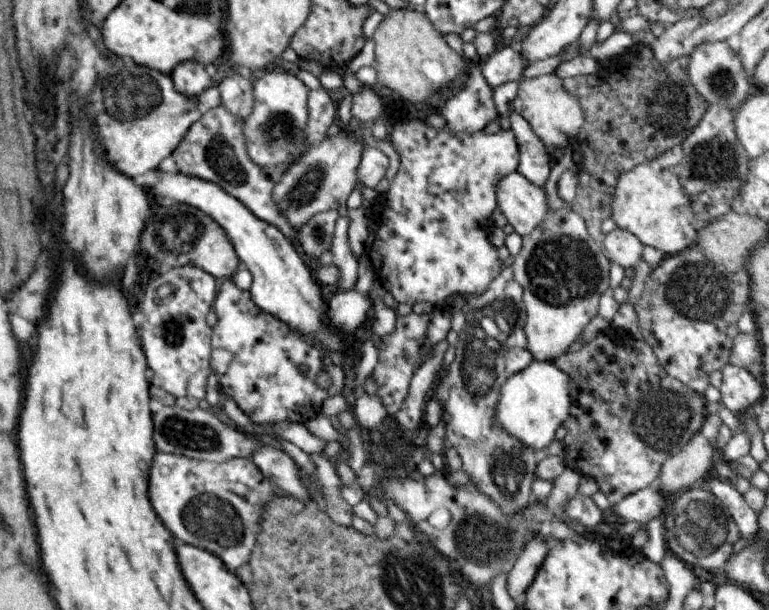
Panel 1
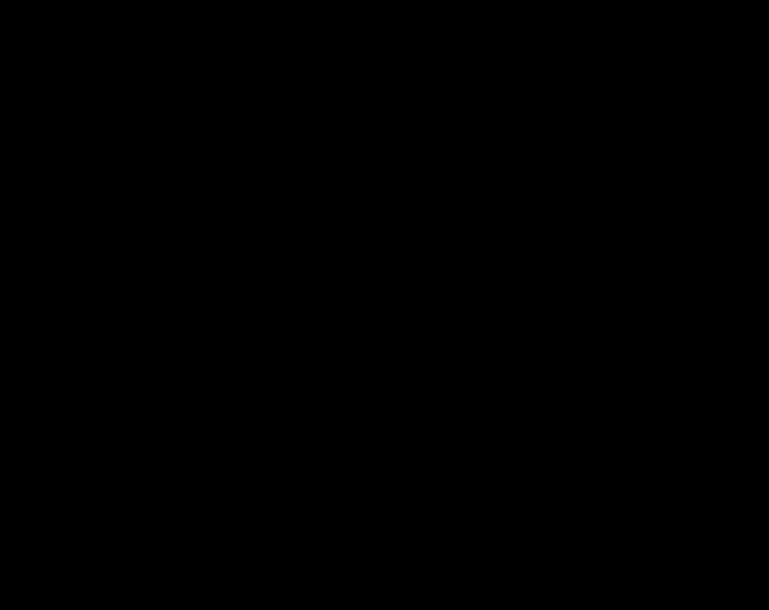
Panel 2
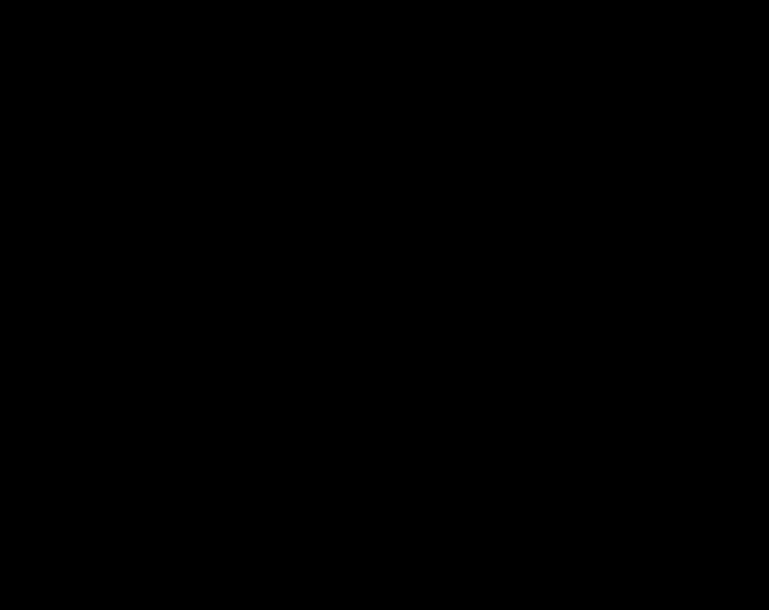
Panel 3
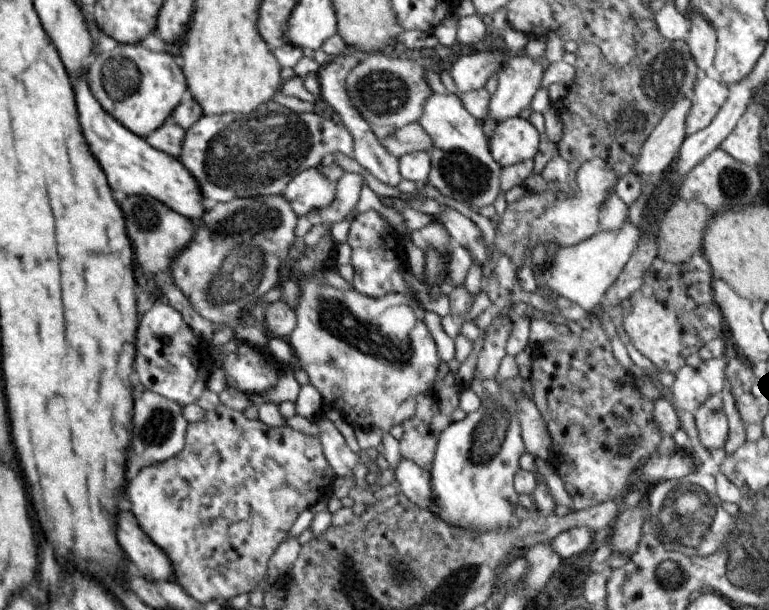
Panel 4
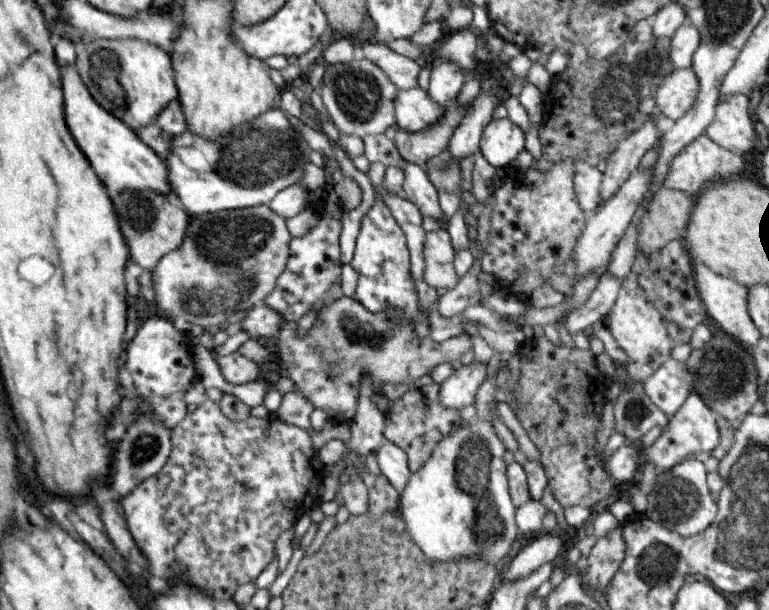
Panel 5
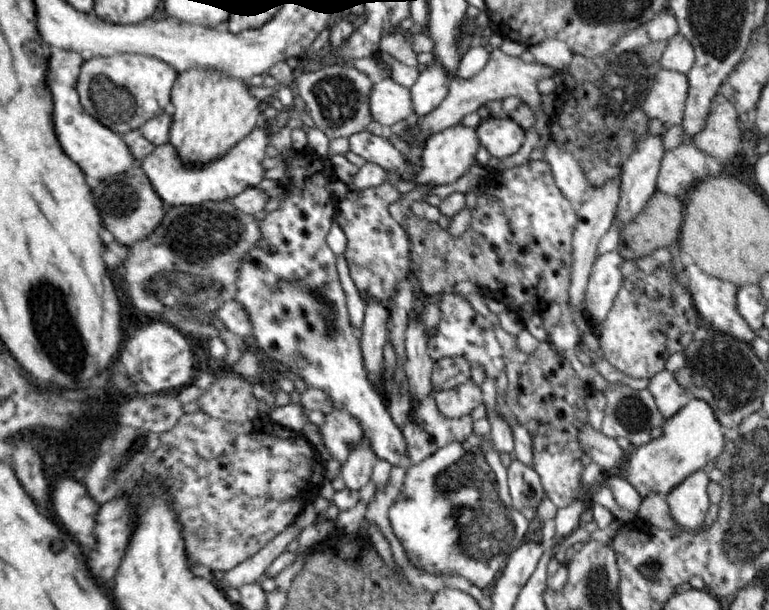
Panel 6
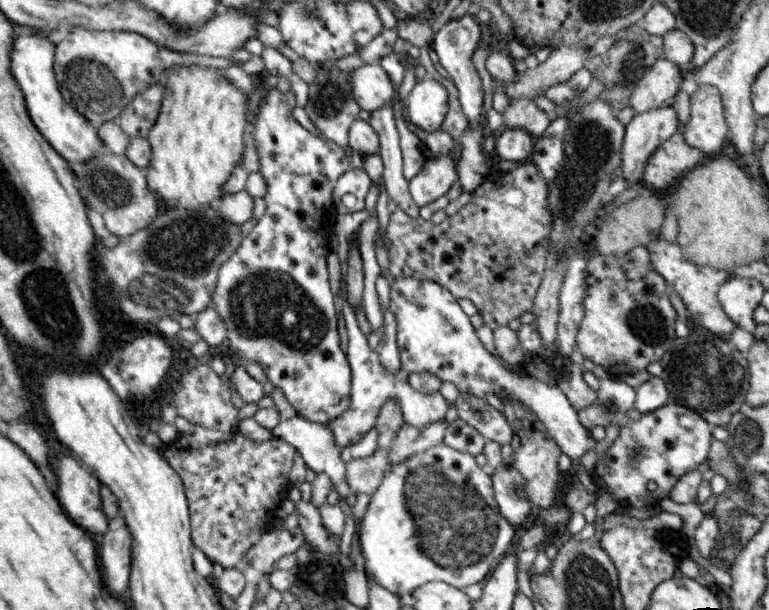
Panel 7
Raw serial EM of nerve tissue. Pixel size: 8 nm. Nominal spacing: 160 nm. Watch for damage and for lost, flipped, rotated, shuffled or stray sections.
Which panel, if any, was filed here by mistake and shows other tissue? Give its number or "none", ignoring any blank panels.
none

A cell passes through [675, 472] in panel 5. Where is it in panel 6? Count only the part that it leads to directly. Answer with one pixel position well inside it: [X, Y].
[689, 504]

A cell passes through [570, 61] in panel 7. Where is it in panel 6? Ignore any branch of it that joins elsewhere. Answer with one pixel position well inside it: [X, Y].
[505, 76]

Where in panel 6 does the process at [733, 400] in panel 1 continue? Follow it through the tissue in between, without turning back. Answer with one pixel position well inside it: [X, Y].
[693, 438]

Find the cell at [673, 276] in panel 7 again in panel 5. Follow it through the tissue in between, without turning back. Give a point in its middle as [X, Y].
[727, 302]

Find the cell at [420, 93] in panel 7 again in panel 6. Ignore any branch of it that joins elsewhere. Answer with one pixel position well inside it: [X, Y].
[430, 91]

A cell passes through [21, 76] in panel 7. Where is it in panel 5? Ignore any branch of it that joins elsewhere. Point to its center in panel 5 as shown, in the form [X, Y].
[121, 159]

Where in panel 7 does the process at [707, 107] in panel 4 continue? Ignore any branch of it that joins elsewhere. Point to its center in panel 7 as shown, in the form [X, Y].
[659, 88]

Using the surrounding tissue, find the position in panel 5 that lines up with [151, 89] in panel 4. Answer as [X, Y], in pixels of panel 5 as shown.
[150, 85]

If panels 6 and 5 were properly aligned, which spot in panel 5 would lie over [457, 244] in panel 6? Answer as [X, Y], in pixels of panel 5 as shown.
[453, 248]

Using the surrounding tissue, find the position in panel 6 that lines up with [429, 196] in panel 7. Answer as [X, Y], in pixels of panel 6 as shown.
[431, 191]

